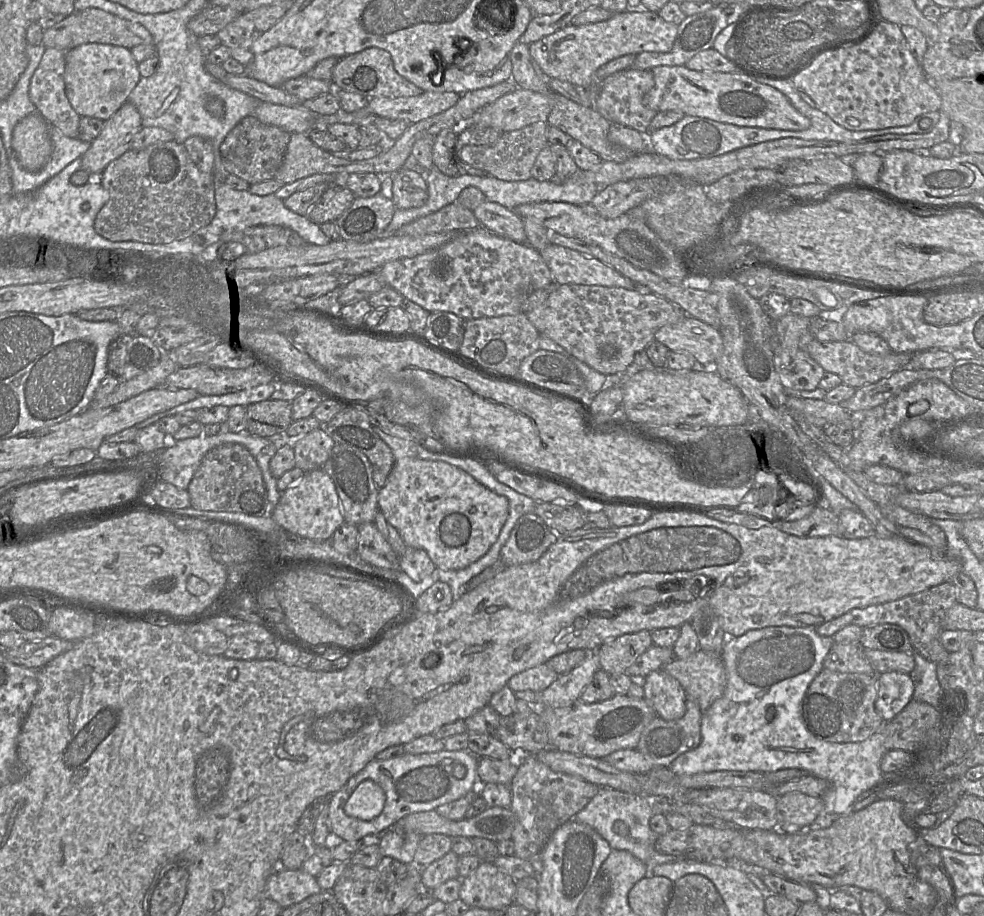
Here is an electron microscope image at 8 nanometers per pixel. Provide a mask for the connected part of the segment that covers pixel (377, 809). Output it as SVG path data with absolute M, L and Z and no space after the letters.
M373 780L362 781L348 798L344 810L350 817L371 820L381 814L386 795L382 787Z

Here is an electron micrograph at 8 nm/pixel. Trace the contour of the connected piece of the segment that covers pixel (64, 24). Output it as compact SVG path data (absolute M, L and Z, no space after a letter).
M87 8L81 11L74 11L51 28L43 31L42 45L45 48L56 48L68 51L86 43L110 44L128 49L138 45L154 44L152 35L144 26L125 20L99 8Z

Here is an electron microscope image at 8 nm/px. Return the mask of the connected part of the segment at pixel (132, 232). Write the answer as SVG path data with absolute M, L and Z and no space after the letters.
M175 140L157 142L139 151L129 149L98 177L110 198L97 213L94 229L113 242L170 243L209 225L216 214L214 175L201 172L184 144Z

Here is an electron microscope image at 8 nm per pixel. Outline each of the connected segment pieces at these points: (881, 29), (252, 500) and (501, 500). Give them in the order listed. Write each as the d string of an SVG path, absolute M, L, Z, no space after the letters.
M879 20L879 23L871 36L861 44L829 51L817 57L808 68L801 71L792 79L792 85L798 91L798 94L807 102L807 104L813 108L818 109L822 113L829 116L834 122L851 131L908 126L914 121L916 117L928 112L940 111L941 109L941 97L934 84L926 77L921 65L917 62L911 53L907 45L907 41L901 32L900 26L884 20Z
M223 444L210 450L194 473L187 492L190 507L214 512L244 513L264 516L267 490L261 469L252 454L240 444Z
M414 457L395 460L385 485L379 488L378 506L407 547L425 550L435 566L443 570L463 569L485 555L496 542L509 513L505 496L490 490L461 468L440 460Z

